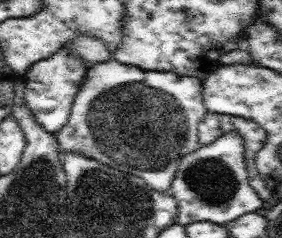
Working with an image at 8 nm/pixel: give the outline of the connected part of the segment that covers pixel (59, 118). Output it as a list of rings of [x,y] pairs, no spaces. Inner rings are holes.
[[[61,46],[55,55],[36,61],[35,65],[26,71],[25,103],[33,113],[35,121],[39,121],[39,125],[49,133],[58,133],[67,123],[88,66],[83,58],[71,52],[71,48]]]

